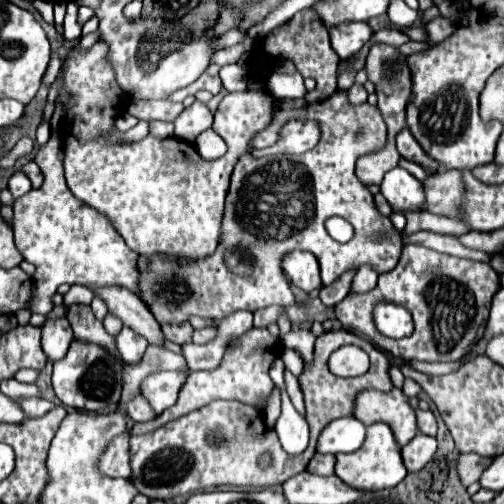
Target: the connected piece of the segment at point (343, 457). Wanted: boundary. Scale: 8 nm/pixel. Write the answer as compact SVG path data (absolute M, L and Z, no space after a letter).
M371 424L367 426L367 436L365 442L359 450L355 450L353 454L337 454L337 464L335 464L335 474L351 488L355 490L385 490L385 488L393 488L397 486L405 476L405 464L401 460L401 448L395 442L391 430L387 424Z

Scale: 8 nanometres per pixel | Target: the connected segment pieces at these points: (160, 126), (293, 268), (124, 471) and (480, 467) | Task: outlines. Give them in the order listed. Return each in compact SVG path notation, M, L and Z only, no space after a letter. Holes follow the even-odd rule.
M151 121L149 128L149 134L151 136L159 136L159 138L169 138L173 136L174 126L170 122L164 121ZM173 128L173 130L171 130Z
M303 250L287 252L283 258L283 270L291 278L291 282L305 292L313 292L315 288L321 286L319 262L311 252Z
M129 434L117 436L103 452L103 458L99 460L99 470L107 476L131 476L131 466L129 466Z
M469 452L469 454L461 454L459 456L459 464L457 464L457 470L459 470L459 478L465 486L477 482L483 474L483 470L491 464L493 458L485 458L485 456L479 456L475 452Z

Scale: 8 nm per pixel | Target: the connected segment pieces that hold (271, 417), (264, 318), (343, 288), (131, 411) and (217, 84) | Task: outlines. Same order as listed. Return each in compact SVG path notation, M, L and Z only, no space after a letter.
M275 386L273 388L273 394L269 398L269 404L267 404L267 412L265 412L265 420L269 424L273 424L277 418L279 418L279 410L281 410L281 390Z
M269 306L255 312L255 326L269 326L271 322L277 322L281 312L281 306Z
M355 270L343 274L339 280L335 280L335 284L329 284L329 286L323 286L321 292L319 292L319 298L325 306L335 306L339 304L347 294L349 294L349 288L351 288L351 280L355 276Z
M135 396L131 400L131 404L127 406L127 414L133 422L149 422L149 420L155 418L153 408L149 406L149 402L143 396Z
M201 76L201 80L197 80L195 84L191 84L189 88L185 88L185 94L195 94L197 90L209 90L211 94L217 94L221 90L221 80L217 76Z

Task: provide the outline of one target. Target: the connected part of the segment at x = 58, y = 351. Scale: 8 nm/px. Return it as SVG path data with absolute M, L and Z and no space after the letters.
M67 316L49 318L49 320L45 320L45 324L41 328L43 328L43 350L45 350L45 354L53 362L61 360L67 354L71 340L75 338Z

